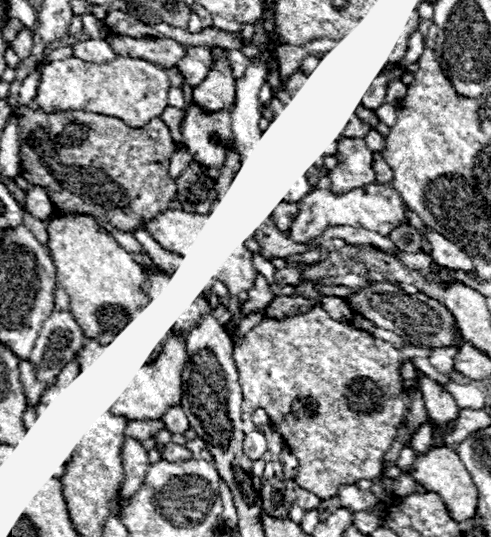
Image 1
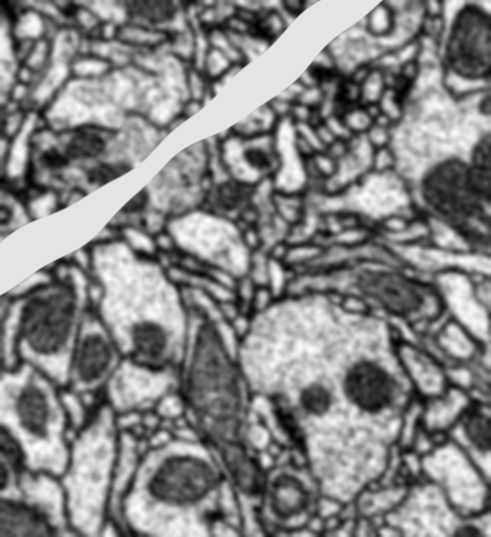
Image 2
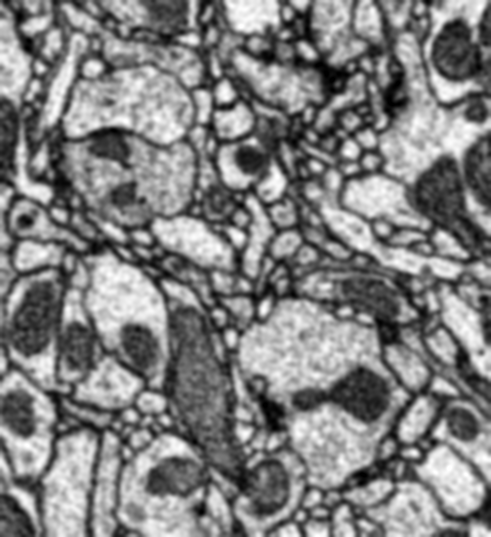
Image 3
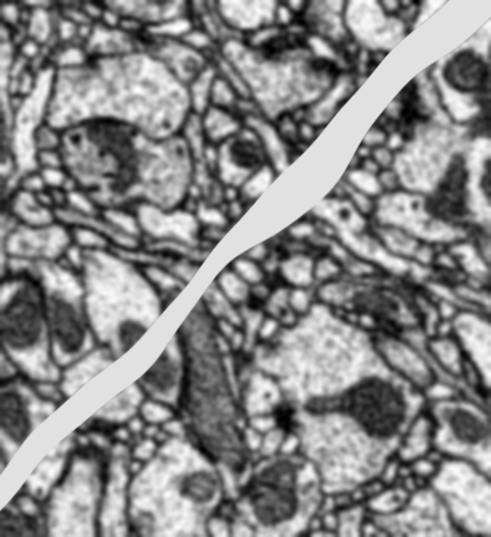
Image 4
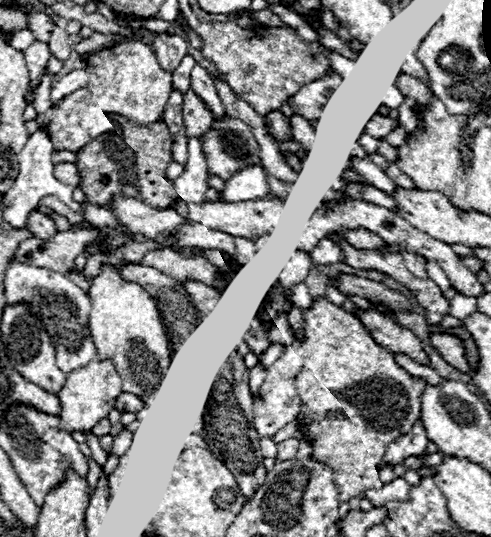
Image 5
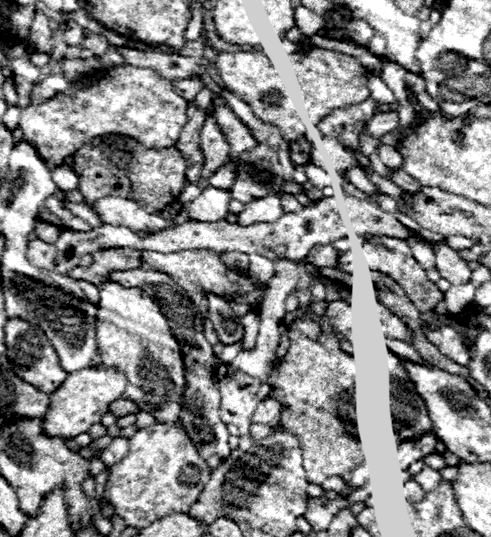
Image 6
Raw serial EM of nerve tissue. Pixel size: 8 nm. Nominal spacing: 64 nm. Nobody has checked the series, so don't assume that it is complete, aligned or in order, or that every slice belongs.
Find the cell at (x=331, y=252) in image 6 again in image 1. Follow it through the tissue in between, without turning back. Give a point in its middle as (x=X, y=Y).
(x=288, y=278)

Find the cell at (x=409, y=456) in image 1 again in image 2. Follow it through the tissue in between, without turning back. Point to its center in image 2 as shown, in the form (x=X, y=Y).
(x=410, y=458)

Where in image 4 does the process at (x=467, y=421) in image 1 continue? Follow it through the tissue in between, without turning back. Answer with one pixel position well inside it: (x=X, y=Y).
(x=417, y=444)

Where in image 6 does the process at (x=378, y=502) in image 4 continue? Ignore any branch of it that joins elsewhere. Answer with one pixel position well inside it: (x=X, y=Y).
(x=411, y=490)

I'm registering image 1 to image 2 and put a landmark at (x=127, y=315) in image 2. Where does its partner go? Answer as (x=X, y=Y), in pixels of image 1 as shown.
(x=94, y=299)

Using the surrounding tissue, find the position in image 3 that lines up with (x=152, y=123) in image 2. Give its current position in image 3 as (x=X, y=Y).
(x=152, y=143)

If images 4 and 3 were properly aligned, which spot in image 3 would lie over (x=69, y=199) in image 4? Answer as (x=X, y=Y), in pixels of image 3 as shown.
(x=81, y=211)

